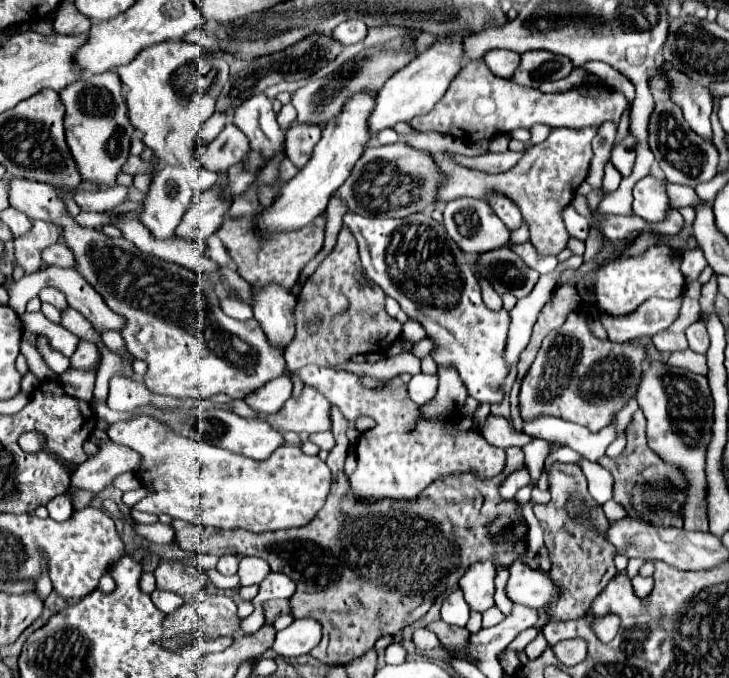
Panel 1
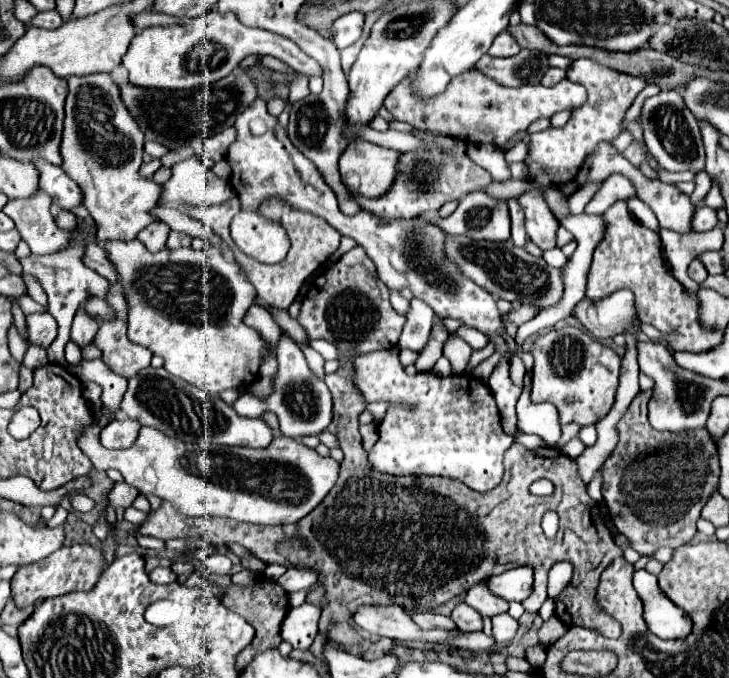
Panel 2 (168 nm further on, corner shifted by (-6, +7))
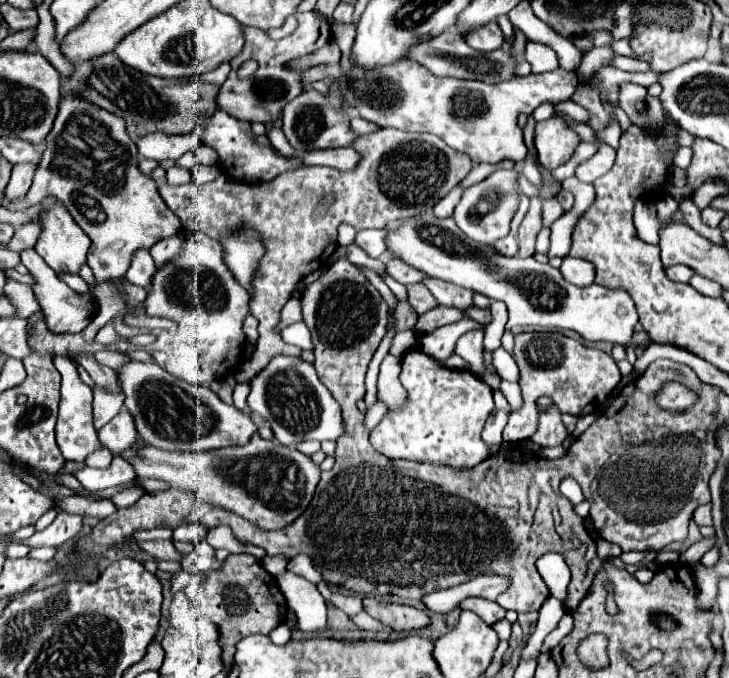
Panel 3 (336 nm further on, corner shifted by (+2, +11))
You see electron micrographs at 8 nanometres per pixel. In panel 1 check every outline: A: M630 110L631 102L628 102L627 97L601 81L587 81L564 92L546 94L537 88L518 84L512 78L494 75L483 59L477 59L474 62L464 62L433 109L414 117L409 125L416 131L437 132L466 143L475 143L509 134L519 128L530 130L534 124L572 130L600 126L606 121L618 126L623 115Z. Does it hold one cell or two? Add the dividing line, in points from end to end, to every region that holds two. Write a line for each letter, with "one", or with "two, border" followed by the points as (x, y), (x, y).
A: one

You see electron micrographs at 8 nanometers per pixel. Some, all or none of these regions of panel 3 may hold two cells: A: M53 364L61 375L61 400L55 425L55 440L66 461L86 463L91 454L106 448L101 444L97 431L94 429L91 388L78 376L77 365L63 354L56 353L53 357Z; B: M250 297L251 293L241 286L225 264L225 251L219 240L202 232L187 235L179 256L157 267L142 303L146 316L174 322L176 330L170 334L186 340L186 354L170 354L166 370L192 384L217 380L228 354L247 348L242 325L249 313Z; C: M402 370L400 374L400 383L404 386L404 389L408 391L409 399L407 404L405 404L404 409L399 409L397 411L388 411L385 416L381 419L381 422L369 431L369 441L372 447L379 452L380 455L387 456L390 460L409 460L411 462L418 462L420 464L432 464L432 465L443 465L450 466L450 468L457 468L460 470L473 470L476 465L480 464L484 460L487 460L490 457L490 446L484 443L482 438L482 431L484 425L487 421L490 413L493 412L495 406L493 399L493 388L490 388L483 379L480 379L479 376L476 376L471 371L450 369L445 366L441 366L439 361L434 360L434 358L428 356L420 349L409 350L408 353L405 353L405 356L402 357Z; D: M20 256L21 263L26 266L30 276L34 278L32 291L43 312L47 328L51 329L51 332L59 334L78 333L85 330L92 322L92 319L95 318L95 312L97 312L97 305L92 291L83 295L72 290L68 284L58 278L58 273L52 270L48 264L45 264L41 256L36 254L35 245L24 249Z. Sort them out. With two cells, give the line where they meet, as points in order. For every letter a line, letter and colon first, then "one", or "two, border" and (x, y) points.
A: one
B: one
C: one
D: one

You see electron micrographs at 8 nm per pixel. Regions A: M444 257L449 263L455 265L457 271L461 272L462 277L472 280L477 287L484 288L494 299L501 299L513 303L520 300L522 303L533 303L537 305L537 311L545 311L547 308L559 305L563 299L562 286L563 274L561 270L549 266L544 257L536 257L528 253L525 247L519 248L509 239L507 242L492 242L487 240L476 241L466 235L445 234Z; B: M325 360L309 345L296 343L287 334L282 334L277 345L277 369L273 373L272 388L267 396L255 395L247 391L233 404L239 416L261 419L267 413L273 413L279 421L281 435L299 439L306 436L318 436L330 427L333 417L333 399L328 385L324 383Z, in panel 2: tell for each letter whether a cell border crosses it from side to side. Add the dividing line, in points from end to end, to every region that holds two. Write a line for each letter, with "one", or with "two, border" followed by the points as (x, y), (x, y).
A: one
B: two, border (297, 343), (308, 367), (322, 379)

